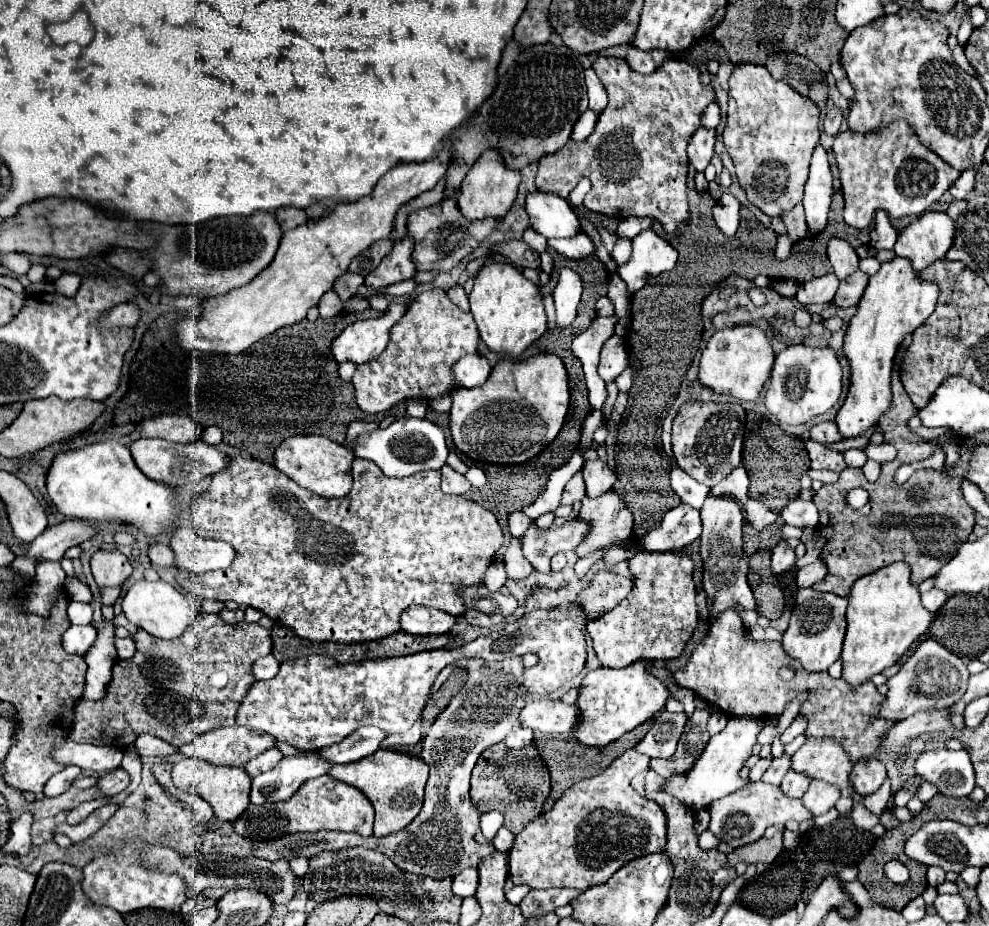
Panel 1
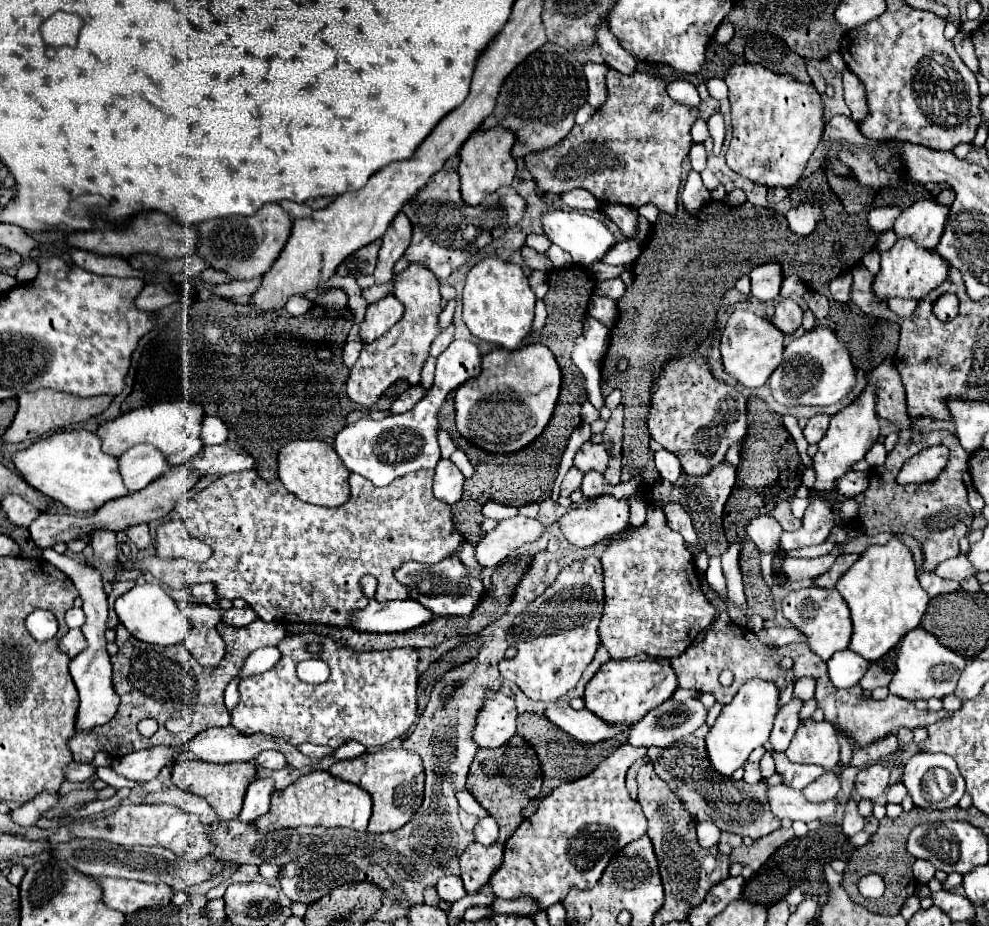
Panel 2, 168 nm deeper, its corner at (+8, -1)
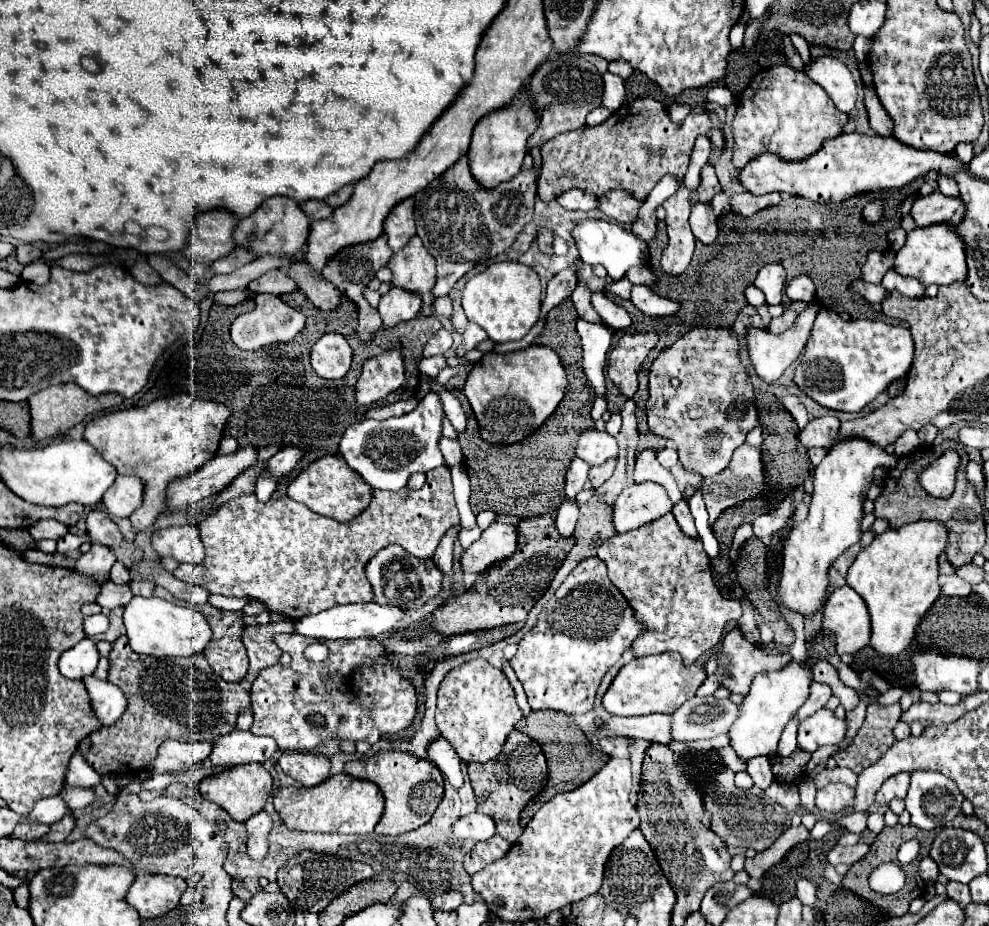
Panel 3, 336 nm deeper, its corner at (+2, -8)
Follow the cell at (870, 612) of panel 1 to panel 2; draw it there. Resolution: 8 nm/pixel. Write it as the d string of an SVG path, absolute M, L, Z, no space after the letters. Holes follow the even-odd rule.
M891 537L885 545L867 547L851 569L839 577L835 589L843 595L851 609L853 635L849 649L867 661L881 659L911 629L919 627L929 603L929 595L919 585L913 555L899 537Z

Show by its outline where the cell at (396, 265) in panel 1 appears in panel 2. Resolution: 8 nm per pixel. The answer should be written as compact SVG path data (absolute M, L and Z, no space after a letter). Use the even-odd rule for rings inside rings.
M401 213L399 217L395 217L387 233L383 235L383 243L379 249L379 261L373 273L375 283L387 283L393 279L393 265L407 251L409 243L411 243L411 223L407 215Z

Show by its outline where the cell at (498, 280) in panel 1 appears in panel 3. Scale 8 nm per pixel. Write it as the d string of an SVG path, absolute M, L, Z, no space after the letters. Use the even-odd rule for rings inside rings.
M497 262L469 278L463 290L463 310L469 322L479 324L493 342L521 340L539 320L541 284L539 276L519 262Z

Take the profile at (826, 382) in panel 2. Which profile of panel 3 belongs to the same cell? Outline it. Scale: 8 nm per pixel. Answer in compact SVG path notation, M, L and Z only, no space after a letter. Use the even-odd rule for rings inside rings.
M821 308L801 362L793 372L793 382L825 408L857 412L885 392L889 382L903 378L911 360L913 340L907 328L873 320L843 322L837 312Z

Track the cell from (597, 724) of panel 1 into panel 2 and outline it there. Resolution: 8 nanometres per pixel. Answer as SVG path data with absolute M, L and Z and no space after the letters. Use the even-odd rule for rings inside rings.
M629 657L623 661L607 661L587 683L585 705L589 711L599 715L609 723L637 723L651 709L659 707L673 697L679 681L671 669L669 659L651 659L651 657Z

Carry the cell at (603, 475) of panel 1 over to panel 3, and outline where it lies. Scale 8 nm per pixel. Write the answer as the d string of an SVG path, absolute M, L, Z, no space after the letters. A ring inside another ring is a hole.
M587 430L579 436L575 454L589 466L601 466L611 458L617 458L617 442L607 432Z

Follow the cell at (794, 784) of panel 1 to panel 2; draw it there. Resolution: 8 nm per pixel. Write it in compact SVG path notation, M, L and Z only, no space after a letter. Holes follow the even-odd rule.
M769 741L765 743L764 748L771 753L771 757L775 759L777 765L777 773L783 775L783 783L791 785L793 789L805 789L811 781L815 781L819 775L827 773L827 769L823 769L821 765L797 765L787 761L787 757L783 753L775 753Z

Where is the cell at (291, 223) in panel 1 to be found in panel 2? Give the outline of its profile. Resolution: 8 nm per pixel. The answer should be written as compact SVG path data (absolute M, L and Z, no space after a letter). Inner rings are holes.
M281 201L281 207L287 209L287 213L291 215L291 219L299 219L299 217L311 217L313 209L307 207L305 203L293 203L293 201Z

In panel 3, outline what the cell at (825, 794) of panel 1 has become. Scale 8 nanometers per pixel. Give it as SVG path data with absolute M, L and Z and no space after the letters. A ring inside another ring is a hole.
M829 784L821 790L817 790L815 796L815 804L821 810L829 810L829 812L841 812L847 808L847 804L853 802L855 790L845 786L845 784Z

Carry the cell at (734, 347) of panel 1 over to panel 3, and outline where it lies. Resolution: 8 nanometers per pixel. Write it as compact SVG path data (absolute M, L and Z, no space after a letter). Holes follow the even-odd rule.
M811 302L809 308L797 318L797 324L793 328L789 328L787 332L775 336L771 334L767 328L755 328L755 326L747 326L747 334L745 334L745 342L747 342L747 352L751 358L751 364L757 372L757 376L765 382L777 382L781 378L781 374L801 356L801 350L805 348L807 340L809 340L809 332L813 326L813 320L817 316L817 306Z

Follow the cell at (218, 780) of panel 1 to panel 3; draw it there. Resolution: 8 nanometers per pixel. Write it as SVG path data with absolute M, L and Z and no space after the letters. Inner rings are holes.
M245 764L245 766L233 766L203 778L199 782L199 792L205 800L219 804L235 822L245 822L249 820L249 816L253 816L257 810L265 806L265 800L271 796L271 784L273 784L273 778L261 764Z

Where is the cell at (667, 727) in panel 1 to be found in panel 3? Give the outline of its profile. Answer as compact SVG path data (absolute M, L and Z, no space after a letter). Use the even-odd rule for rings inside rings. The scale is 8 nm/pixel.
M691 698L679 706L671 716L671 738L675 742L691 742L701 738L715 738L727 734L737 718L739 706L725 700Z

